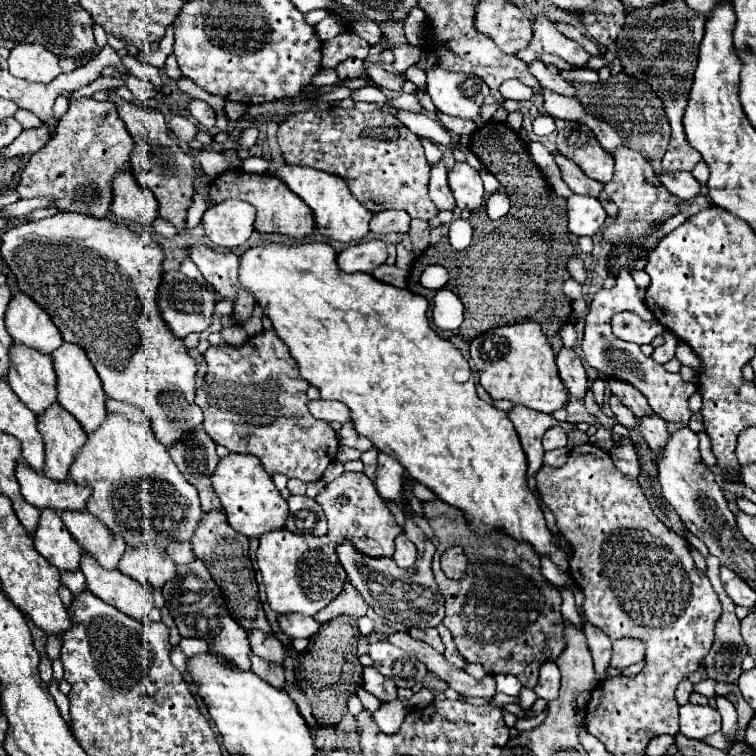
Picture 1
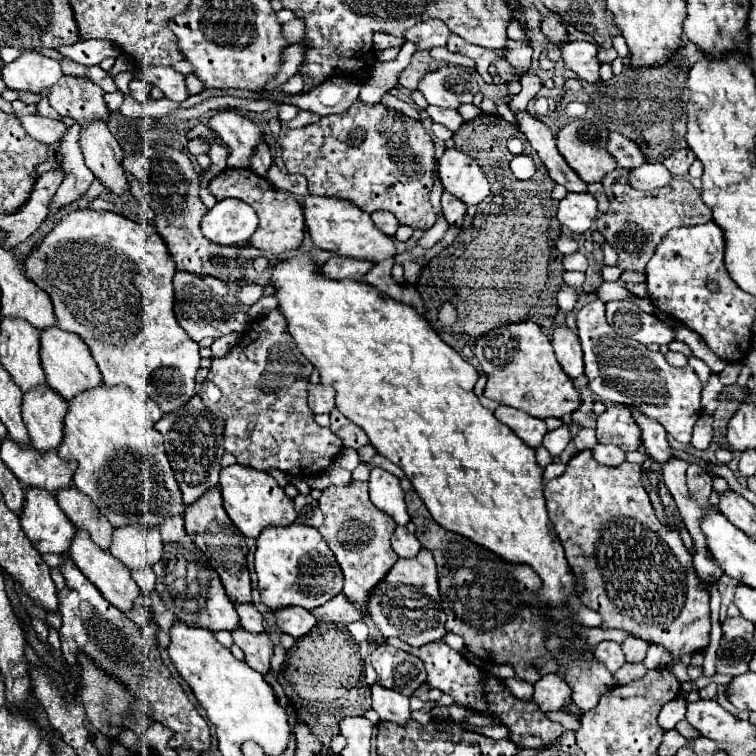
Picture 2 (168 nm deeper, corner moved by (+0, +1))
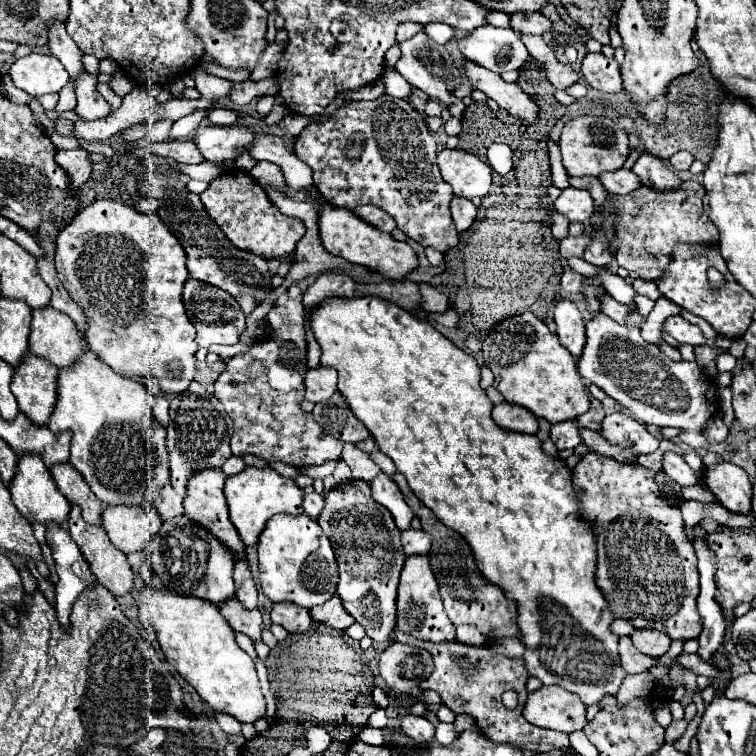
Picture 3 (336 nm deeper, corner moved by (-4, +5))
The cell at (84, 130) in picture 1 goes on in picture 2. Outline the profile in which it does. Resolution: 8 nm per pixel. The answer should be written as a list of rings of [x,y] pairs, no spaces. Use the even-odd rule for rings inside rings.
[[[62,77],[48,93],[48,101],[50,107],[58,111],[58,115],[70,115],[72,119],[76,119],[80,125],[86,121],[94,121],[94,119],[110,119],[110,111],[104,103],[104,91],[92,83],[88,77]]]

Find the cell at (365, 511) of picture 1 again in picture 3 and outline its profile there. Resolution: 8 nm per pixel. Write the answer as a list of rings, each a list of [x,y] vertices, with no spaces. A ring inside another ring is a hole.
[[[366,481],[336,487],[326,493],[324,501],[326,507],[318,517],[318,523],[322,521],[322,529],[336,553],[340,573],[336,595],[342,599],[348,613],[352,613],[352,617],[366,627],[368,637],[374,641],[386,641],[394,631],[394,597],[400,569],[406,559],[398,537],[400,531],[390,511],[372,499],[370,485]]]

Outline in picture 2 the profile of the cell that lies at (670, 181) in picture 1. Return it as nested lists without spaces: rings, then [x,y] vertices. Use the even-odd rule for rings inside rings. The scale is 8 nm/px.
[[[646,163],[634,171],[630,171],[630,185],[640,191],[660,189],[670,181],[670,173],[664,169],[662,163]]]

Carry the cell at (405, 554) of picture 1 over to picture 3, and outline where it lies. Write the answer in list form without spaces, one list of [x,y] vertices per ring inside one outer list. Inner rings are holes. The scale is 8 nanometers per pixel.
[[[422,529],[400,531],[400,539],[406,555],[426,555],[430,551],[430,535]]]

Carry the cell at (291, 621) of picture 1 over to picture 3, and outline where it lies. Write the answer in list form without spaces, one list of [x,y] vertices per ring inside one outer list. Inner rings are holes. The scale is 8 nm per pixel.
[[[274,603],[270,617],[272,623],[282,625],[288,633],[306,633],[312,625],[312,617],[308,609],[296,603]]]

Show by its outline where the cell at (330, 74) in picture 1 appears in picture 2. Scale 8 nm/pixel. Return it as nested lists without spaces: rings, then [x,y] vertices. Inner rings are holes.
[[[294,75],[294,77],[290,77],[286,83],[282,83],[282,91],[284,93],[300,93],[302,91],[302,87],[304,87],[304,83],[302,83],[302,77],[298,77],[298,75]]]

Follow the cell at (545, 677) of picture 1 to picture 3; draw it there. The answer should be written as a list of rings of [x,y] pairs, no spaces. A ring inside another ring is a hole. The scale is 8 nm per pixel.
[[[550,685],[528,695],[524,717],[532,725],[572,733],[576,729],[584,729],[586,707],[576,693],[570,693],[558,685]]]

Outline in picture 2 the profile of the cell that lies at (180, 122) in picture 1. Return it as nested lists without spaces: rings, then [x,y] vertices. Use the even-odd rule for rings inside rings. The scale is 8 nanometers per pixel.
[[[198,137],[198,139],[192,139],[188,141],[188,153],[192,157],[200,155],[200,153],[208,153],[210,151],[210,141],[206,141],[204,137]]]

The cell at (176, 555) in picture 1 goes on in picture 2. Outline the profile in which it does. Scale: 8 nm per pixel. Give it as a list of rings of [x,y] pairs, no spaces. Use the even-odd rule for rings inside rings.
[[[168,517],[164,521],[164,525],[160,527],[160,533],[162,533],[164,541],[184,537],[186,535],[186,531],[184,531],[184,519],[182,517]]]

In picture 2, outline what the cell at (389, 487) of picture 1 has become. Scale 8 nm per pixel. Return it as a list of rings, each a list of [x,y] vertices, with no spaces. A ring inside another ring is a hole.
[[[384,469],[370,471],[370,501],[384,513],[388,513],[398,525],[406,525],[410,515],[404,503],[404,491],[398,477]]]

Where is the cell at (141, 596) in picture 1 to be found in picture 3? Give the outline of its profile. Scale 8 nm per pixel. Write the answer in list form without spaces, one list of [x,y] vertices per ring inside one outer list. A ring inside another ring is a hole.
[[[72,507],[72,513],[68,517],[68,531],[70,531],[70,537],[72,541],[80,547],[84,559],[88,561],[90,565],[90,571],[94,573],[94,577],[114,595],[114,597],[120,597],[120,595],[126,595],[134,589],[134,573],[130,569],[130,563],[126,559],[126,555],[116,549],[110,539],[106,537],[106,531],[102,527],[96,527],[96,525],[88,525],[86,521],[82,521],[82,515],[80,515],[80,509],[78,507]]]

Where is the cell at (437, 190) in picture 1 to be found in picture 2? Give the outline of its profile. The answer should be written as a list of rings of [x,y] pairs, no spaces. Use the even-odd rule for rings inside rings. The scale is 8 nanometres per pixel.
[[[442,193],[442,215],[452,227],[462,227],[462,221],[466,215],[466,205],[450,193]]]

